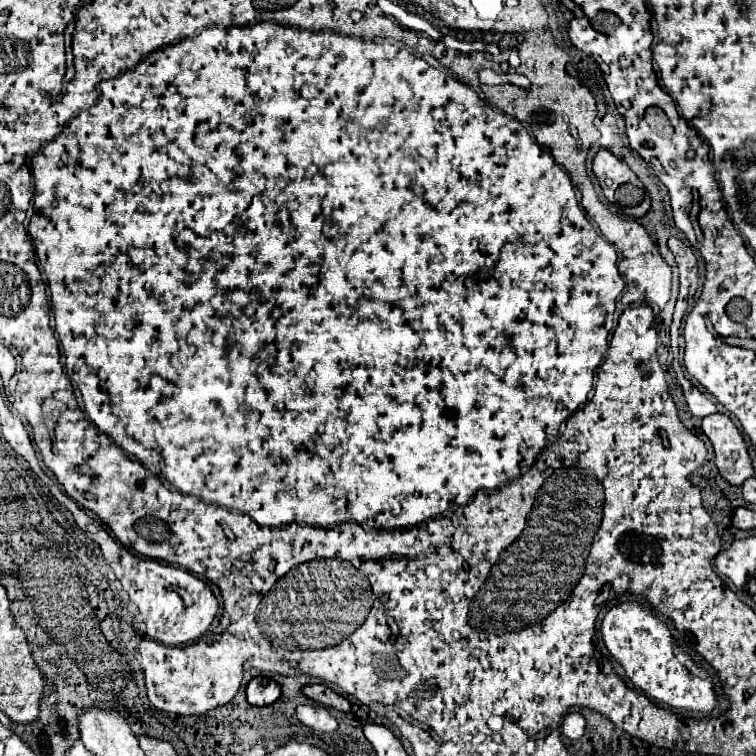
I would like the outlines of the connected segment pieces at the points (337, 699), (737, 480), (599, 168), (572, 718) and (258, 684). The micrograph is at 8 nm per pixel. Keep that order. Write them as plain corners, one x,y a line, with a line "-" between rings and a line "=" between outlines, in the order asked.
322,684
304,686
302,692
304,692
304,696
308,696
310,700
314,700
316,704
322,704
322,706
326,706
326,708
336,708
336,710
340,710
340,712
350,712
350,708
352,708
350,702
348,702
344,696
336,694
334,690
326,688
326,686
322,686
=
710,414
702,420
702,432
710,438
716,452
716,466
730,484
742,486
754,476
746,442
736,424
726,414
=
600,150
594,156
592,172
596,174
596,178
598,178
600,184
606,184
606,180
610,180
612,182
610,188
618,188
624,182
622,178
634,178
630,182
634,182
634,184
638,182
636,174
624,162
620,162
612,152
608,152
608,150
=
572,712
572,714
568,714
566,718
564,718
564,722
562,722
562,732
564,732
564,736
568,736
570,740
578,740
582,734
584,734
584,718
582,718
582,714
578,714
578,712
=
252,678
246,686
248,702
252,706
268,706
280,698
280,686
272,678

